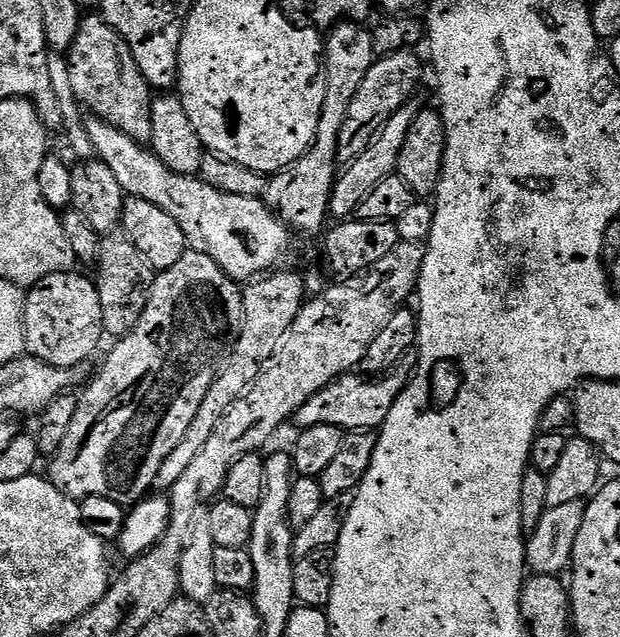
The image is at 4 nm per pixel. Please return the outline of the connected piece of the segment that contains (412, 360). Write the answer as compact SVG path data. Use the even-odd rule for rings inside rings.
M416 349L408 350L395 364L395 368L384 376L377 376L370 380L357 372L342 374L336 378L330 386L315 392L303 408L299 408L295 415L296 429L298 431L307 428L315 428L315 424L331 424L339 426L342 430L348 432L351 430L372 430L376 431L387 420L391 408L395 408L395 400L405 391L405 385L413 376L413 371L417 368Z

